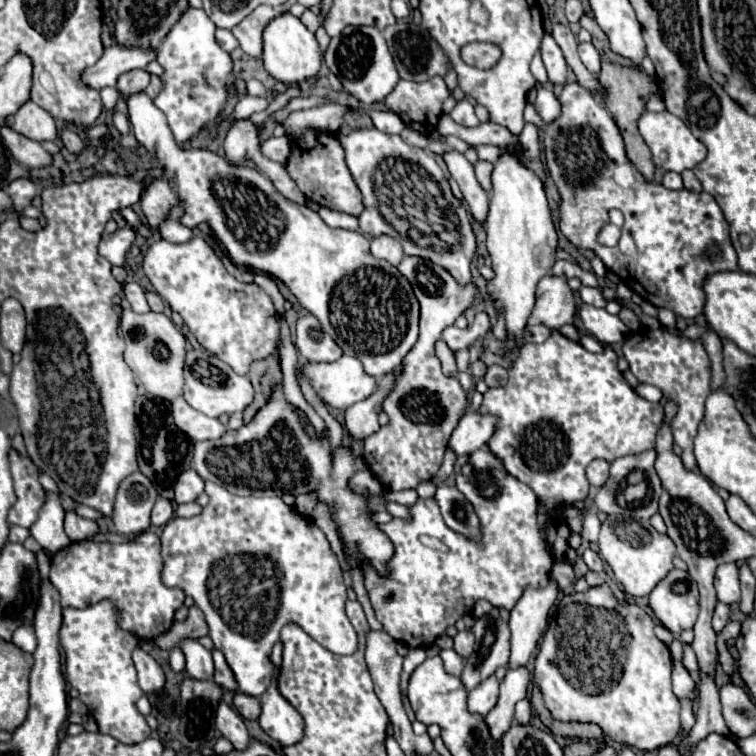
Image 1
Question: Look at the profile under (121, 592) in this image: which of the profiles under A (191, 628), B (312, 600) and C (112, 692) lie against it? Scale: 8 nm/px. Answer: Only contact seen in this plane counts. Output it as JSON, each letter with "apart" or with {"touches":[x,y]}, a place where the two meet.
{"A":{"touches":[163,632]},"B":{"touches":[162,569]},"C":{"touches":[115,611]}}

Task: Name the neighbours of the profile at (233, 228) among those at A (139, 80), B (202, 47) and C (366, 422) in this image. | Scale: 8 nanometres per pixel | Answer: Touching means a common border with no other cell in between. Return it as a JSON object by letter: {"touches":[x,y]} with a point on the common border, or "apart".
{"A":{"touches":[135,93]},"B":{"touches":[168,124]},"C":{"touches":[386,375]}}

